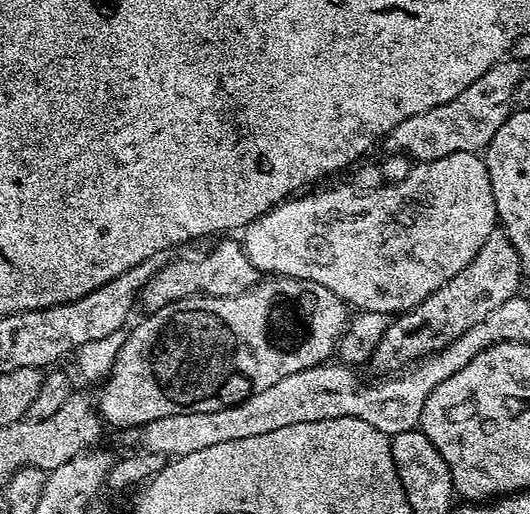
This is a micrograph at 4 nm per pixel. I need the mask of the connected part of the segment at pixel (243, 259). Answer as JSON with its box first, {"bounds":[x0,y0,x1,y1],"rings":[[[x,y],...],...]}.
{"bounds":[140,238,260,313],"rings":[[[234,238],[219,239],[215,248],[210,248],[203,256],[194,256],[191,260],[186,256],[179,260],[167,259],[158,273],[140,289],[141,307],[143,304],[145,311],[152,313],[189,296],[231,296],[254,287],[260,279],[259,270],[252,266],[241,243],[237,239],[230,239]]]}

